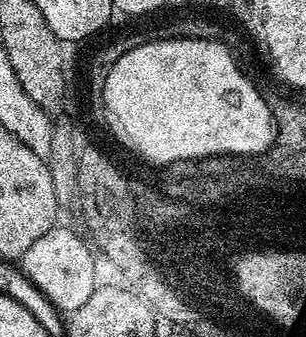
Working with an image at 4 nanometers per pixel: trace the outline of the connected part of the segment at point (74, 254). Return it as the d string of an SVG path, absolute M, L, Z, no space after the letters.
M55 225L54 229L44 232L28 252L20 259L20 269L36 288L54 307L62 312L72 312L85 304L88 296L96 289L96 254L88 245L87 239L64 225Z

